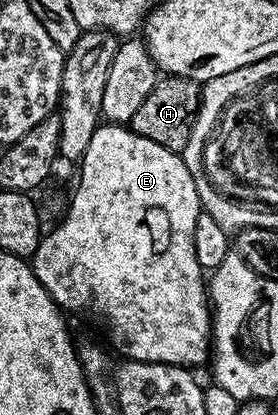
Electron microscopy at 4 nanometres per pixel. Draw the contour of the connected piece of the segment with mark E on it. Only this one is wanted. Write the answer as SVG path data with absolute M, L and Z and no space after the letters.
M123 124L99 125L97 132L93 132L93 140L89 140L89 148L85 148L79 168L79 187L76 188L75 195L70 195L69 205L56 225L60 226L48 234L46 231L40 237L39 247L30 255L29 261L37 280L41 280L51 299L64 311L88 310L107 329L112 344L123 353L121 355L124 359L188 368L201 365L206 360L207 353L209 358L213 350L213 310L209 305L209 286L205 281L205 271L197 264L197 252L193 252L193 228L201 209L189 168L176 151L161 148L161 144L153 144L153 140L137 136Z

